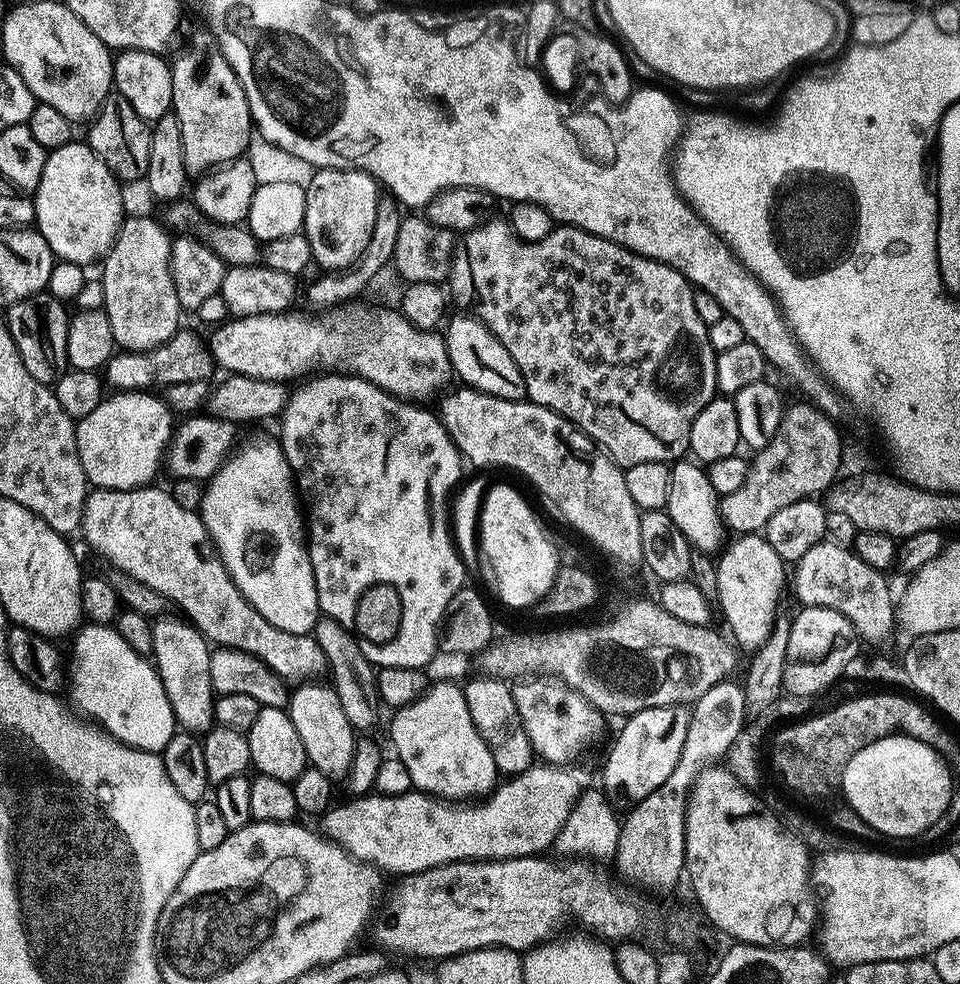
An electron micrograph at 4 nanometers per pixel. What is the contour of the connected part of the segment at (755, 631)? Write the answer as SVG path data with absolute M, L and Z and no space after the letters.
M744 534L733 542L732 548L727 547L718 558L716 564L718 580L718 608L724 611L724 620L732 627L732 636L748 651L748 654L756 652L771 636L772 628L778 619L776 611L780 608L780 595L786 592L786 562L774 554L774 546L764 541L763 535Z

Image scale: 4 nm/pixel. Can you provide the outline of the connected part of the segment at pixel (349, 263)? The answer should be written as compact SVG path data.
M321 168L311 173L312 181L307 181L304 189L306 210L304 211L304 237L310 242L312 259L324 270L347 270L359 261L370 242L374 230L374 210L378 199L377 181L366 172L357 172L355 168Z

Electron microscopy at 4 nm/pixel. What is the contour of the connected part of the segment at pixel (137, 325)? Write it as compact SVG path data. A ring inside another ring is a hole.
M129 215L102 261L103 310L110 318L110 330L114 330L117 345L125 352L151 352L160 348L181 327L182 309L174 294L170 270L172 240L161 228L148 216Z

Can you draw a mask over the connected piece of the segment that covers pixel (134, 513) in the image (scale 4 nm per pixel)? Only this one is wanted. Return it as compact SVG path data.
M156 487L89 491L79 527L85 545L109 560L115 571L146 582L146 586L165 596L175 607L177 604L192 627L213 645L257 656L285 682L312 682L323 672L325 675L328 660L316 639L311 634L280 630L252 608L211 549L199 515L182 510L171 491L163 492Z

